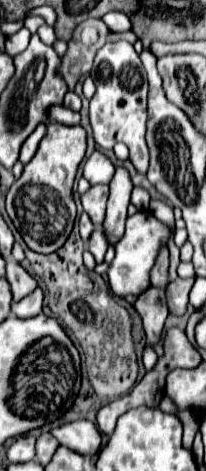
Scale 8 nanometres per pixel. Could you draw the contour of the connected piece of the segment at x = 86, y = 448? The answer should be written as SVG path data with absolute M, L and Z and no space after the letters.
M86 419L60 425L50 429L50 433L58 439L60 445L78 451L80 455L94 455L100 449L100 431L92 421Z

